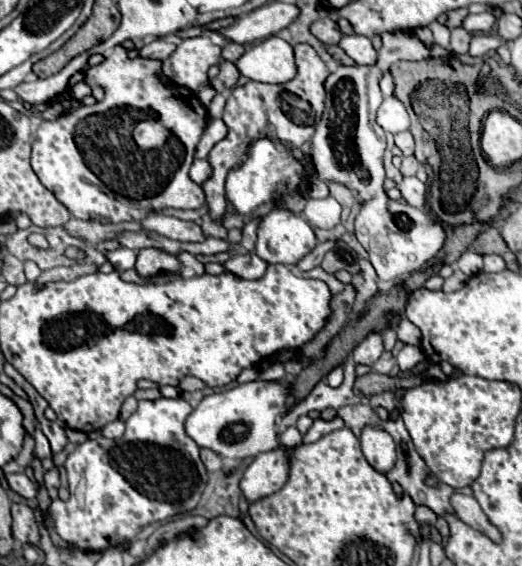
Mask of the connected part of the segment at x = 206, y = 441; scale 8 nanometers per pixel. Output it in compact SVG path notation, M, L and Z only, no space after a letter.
M249 382L237 388L215 392L205 396L199 406L185 420L185 432L199 448L209 448L221 458L253 458L261 452L275 450L279 446L279 436L275 428L275 418L283 412L289 396L289 386L285 382Z

